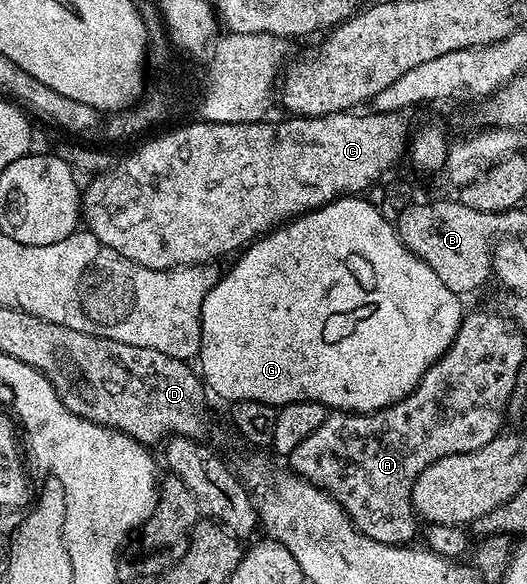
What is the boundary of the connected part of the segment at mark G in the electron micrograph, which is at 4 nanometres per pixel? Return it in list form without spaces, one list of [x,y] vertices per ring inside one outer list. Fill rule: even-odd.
[[[362,195],[338,197],[327,205],[321,205],[310,213],[304,213],[301,217],[295,217],[277,226],[273,231],[245,246],[241,254],[243,257],[227,273],[223,272],[217,283],[208,291],[202,308],[202,350],[198,352],[197,360],[202,361],[200,373],[205,384],[211,390],[218,389],[223,402],[256,399],[260,403],[281,407],[297,401],[315,401],[330,411],[374,413],[407,397],[418,386],[428,367],[435,365],[452,347],[458,328],[462,326],[463,298],[444,287],[440,275],[436,275],[436,271],[432,271],[428,263],[408,251],[406,244],[398,238],[397,228],[392,224],[391,218],[389,221],[372,202],[365,201],[364,198]]]

